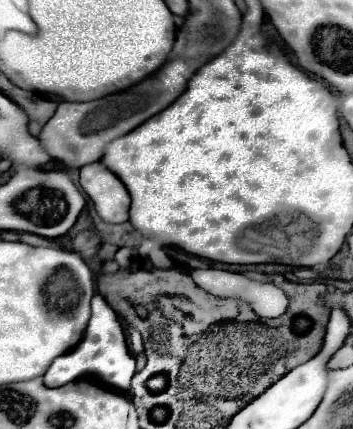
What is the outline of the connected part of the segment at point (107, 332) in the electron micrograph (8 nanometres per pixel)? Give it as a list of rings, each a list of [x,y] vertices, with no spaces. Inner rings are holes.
[[[94,294],[94,298],[92,298],[92,318],[88,322],[88,328],[86,328],[82,342],[74,350],[58,356],[52,362],[52,366],[44,374],[44,384],[48,388],[58,388],[58,386],[64,386],[72,380],[78,380],[80,376],[90,374],[90,376],[98,376],[104,384],[108,384],[112,388],[130,390],[130,380],[132,380],[134,372],[136,372],[136,360],[128,352],[124,330],[118,322],[116,312],[106,304],[106,300],[100,294]],[[116,350],[118,350],[118,364],[114,360]]]

